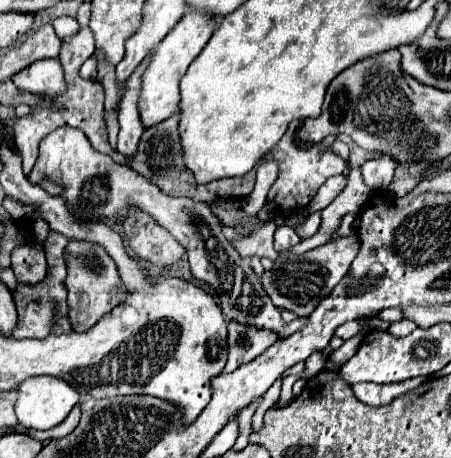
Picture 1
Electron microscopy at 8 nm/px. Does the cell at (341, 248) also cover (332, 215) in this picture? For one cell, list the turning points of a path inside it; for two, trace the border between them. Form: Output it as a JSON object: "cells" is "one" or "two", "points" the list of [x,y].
{"cells":"two","points":[[301,240],[300,243],[290,249],[293,254],[307,253],[312,249],[333,242],[334,238]]}

